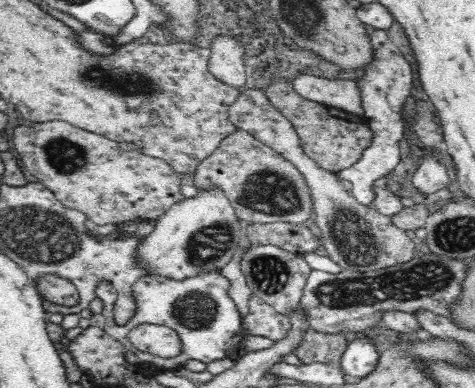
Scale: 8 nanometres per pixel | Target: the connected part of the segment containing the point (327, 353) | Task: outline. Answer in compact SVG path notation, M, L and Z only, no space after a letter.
M313 330L303 340L303 346L297 350L297 356L307 362L323 362L323 364L337 364L341 352L347 348L345 336L323 336Z

